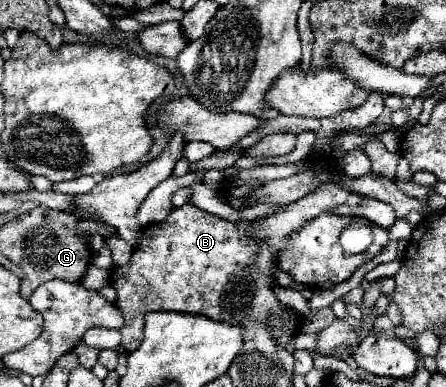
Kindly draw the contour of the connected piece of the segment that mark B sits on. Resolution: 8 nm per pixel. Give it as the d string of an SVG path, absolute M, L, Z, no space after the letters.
M324 184L320 190L288 204L284 210L256 220L252 226L262 244L252 242L246 222L240 222L236 228L236 224L192 204L174 208L166 220L146 226L130 262L110 270L110 286L118 290L116 308L124 316L124 324L120 326L122 348L134 352L140 346L144 314L152 310L204 314L228 324L244 324L250 318L270 324L270 314L278 312L280 316L284 308L270 290L276 254L284 248L284 238L288 234L322 212L362 216L380 228L390 228L396 222L396 214L386 202L346 192L336 184Z

